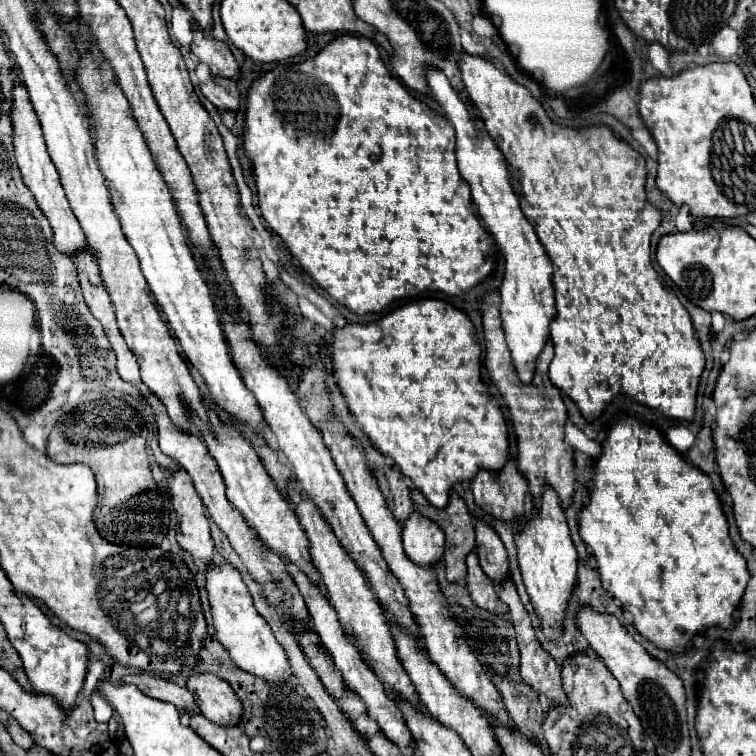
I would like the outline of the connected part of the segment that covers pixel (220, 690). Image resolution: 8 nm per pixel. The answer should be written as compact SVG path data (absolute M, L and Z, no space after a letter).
M196 674L188 678L188 688L192 690L200 712L210 722L218 726L240 724L244 706L228 682L212 674Z

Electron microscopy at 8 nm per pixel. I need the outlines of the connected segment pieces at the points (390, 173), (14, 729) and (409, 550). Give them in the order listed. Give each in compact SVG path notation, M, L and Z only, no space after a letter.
M340 34L320 52L316 52L316 56L304 62L292 64L290 68L284 68L284 64L276 64L274 70L268 70L260 78L256 78L246 94L244 150L246 156L252 160L260 212L268 226L284 240L292 256L298 258L300 266L318 282L318 286L324 288L338 304L356 314L380 312L398 298L418 296L426 290L440 290L450 296L460 296L494 270L498 250L494 250L490 234L482 230L482 224L476 216L474 202L470 198L470 186L458 170L454 146L454 128L438 112L434 112L422 100L414 98L402 86L384 66L376 44L362 36Z
M10 722L8 726L8 734L12 736L12 740L20 746L20 748L24 748L24 750L28 750L32 744L34 744L34 740L32 740L32 736L26 732L26 730L22 730L16 722Z
M412 512L406 520L402 528L402 542L406 556L422 568L434 566L444 556L446 538L442 530L418 512Z

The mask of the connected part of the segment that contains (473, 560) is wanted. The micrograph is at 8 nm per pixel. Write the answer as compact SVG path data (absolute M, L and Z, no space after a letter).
M470 552L466 556L466 564L468 564L468 574L466 574L466 586L470 596L474 598L474 602L480 608L486 608L494 614L504 614L506 612L506 604L500 600L494 582L484 574L476 552Z

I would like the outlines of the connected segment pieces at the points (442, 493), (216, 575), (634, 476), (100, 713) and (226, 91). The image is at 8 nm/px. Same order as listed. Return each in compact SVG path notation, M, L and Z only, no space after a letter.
M424 298L424 300L404 304L404 306L392 310L390 314L386 314L384 318L380 318L380 320L376 320L372 324L346 324L344 328L334 328L334 332L332 332L334 374L338 378L338 388L340 388L344 400L348 404L348 410L358 420L358 424L362 426L362 432L370 438L372 446L378 448L382 454L390 456L394 460L394 464L402 470L402 474L408 476L412 480L412 484L436 508L446 506L448 492L450 492L452 484L462 482L462 480L472 480L472 476L474 476L474 472L478 472L478 468L500 470L508 460L508 428L506 428L506 422L504 422L504 416L500 412L498 402L490 398L490 392L482 384L482 378L480 378L482 348L480 348L480 344L476 344L474 334L476 334L474 324L470 322L470 318L466 314L462 314L452 304L448 304L444 300L436 300L436 298Z
M212 562L210 566L206 566L206 582L216 636L220 644L230 652L234 664L254 676L264 678L266 682L284 682L292 674L288 658L282 646L276 642L268 622L254 608L252 596L242 582L240 572L228 562Z
M628 416L615 421L604 442L602 442L602 454L596 458L594 462L594 474L592 474L592 492L590 492L590 502L580 510L578 516L578 524L580 524L580 538L586 542L586 546L592 550L594 558L596 558L596 568L598 574L602 578L602 586L606 592L610 592L634 618L634 628L648 638L652 644L656 644L658 648L664 650L672 650L672 652L680 652L684 650L690 640L694 638L694 634L700 628L708 628L708 626L722 626L722 628L732 628L734 620L732 620L732 612L736 610L736 604L742 598L742 592L748 584L748 570L746 570L746 560L736 552L730 536L728 536L728 522L722 514L720 508L720 500L712 488L710 478L696 468L694 464L688 464L680 452L676 452L662 436L661 432L654 426L644 424L638 418Z
M94 692L92 694L92 706L94 706L94 718L98 720L98 722L108 722L110 718L112 718L112 708L110 706L106 706L106 702L102 702L102 698L100 698L100 694L98 692Z
M212 76L204 84L200 84L202 94L222 110L238 110L240 108L240 94L236 88L236 82L226 78L226 84L216 84L216 78Z

